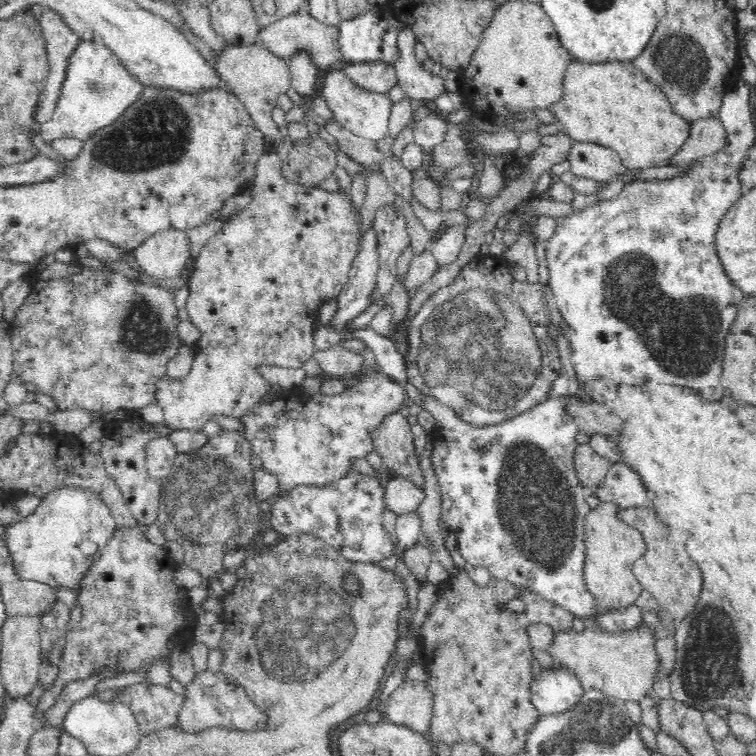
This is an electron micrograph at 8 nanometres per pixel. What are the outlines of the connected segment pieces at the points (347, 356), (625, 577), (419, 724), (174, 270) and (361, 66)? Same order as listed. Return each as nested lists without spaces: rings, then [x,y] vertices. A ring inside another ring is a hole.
[[[341,343],[334,344],[325,350],[314,348],[312,356],[319,363],[325,380],[346,377],[346,388],[352,386],[360,376],[362,355],[345,348]]]
[[[602,501],[591,508],[585,516],[585,568],[584,581],[590,592],[596,597],[596,603],[603,607],[622,608],[634,604],[640,584],[632,572],[634,560],[646,552],[642,534],[628,526],[620,517],[620,504],[616,501]]]
[[[404,681],[380,710],[388,723],[408,728],[414,734],[426,734],[431,719],[431,701],[424,682]]]
[[[166,229],[150,236],[132,254],[149,277],[168,280],[192,265],[190,246],[186,231]]]
[[[368,61],[351,63],[344,68],[348,77],[362,88],[378,94],[387,94],[398,85],[392,62]]]

